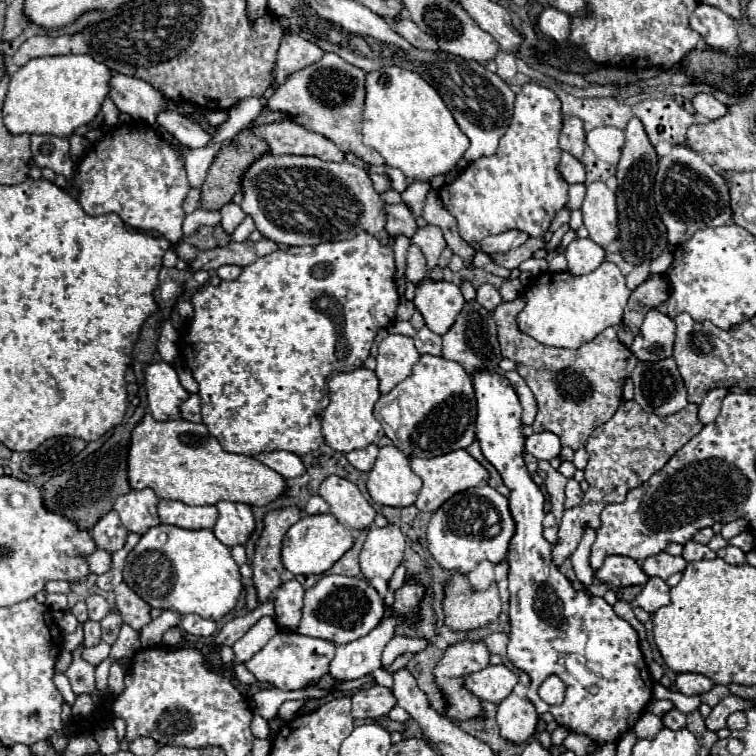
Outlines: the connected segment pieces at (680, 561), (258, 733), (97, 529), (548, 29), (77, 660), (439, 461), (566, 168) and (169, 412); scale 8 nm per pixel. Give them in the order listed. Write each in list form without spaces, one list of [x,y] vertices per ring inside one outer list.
[[[660,552],[642,562],[642,570],[648,576],[658,576],[662,580],[668,580],[672,574],[682,572],[684,568],[686,568],[686,560],[682,556],[670,556],[668,552]]]
[[[254,715],[250,728],[256,738],[268,738],[268,734],[270,734],[268,722],[262,716]]]
[[[110,510],[106,516],[102,516],[90,532],[92,532],[92,538],[98,544],[98,548],[108,550],[108,552],[122,550],[126,544],[126,536],[128,536],[128,530],[122,526],[122,522],[114,510]]]
[[[552,6],[544,8],[544,12],[536,18],[536,26],[544,36],[548,36],[556,42],[568,40],[568,36],[570,36],[570,18],[568,18],[568,14],[562,12],[562,10],[556,10]]]
[[[80,646],[78,650],[72,652],[74,660],[72,660],[70,668],[66,670],[66,676],[68,676],[68,680],[70,680],[72,692],[74,692],[76,696],[80,696],[80,694],[90,694],[90,692],[96,688],[96,684],[94,684],[94,666],[82,660],[82,656],[80,656],[80,654],[82,654],[82,648],[84,648],[84,646]]]
[[[454,450],[454,452],[448,452],[448,454],[442,454],[442,456],[436,456],[436,458],[430,458],[430,460],[424,460],[424,458],[412,458],[410,460],[410,466],[414,470],[414,474],[418,474],[422,478],[422,490],[418,494],[418,500],[416,500],[416,506],[418,510],[422,512],[434,512],[438,510],[450,496],[458,494],[458,492],[464,492],[468,488],[474,488],[478,484],[484,484],[490,474],[488,470],[478,462],[474,460],[466,450]]]
[[[562,152],[560,156],[560,164],[558,164],[558,170],[562,174],[562,178],[568,182],[568,184],[580,184],[584,182],[586,178],[586,172],[584,172],[584,166],[580,164],[580,160],[576,160],[574,156]]]
[[[156,362],[148,366],[144,388],[148,394],[150,416],[154,420],[168,422],[180,418],[180,404],[190,394],[184,390],[176,370],[168,362]]]

